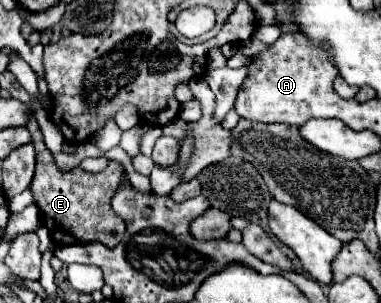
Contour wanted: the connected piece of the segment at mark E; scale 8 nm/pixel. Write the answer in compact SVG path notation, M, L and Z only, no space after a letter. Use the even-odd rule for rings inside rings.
M32 116L32 122L26 126L32 134L32 144L36 148L36 174L30 184L30 190L34 194L34 202L40 208L42 224L48 228L50 238L58 246L76 246L76 244L90 244L100 242L108 248L114 248L124 232L126 224L124 220L112 210L110 200L112 194L116 194L116 186L122 178L122 164L116 160L110 160L108 166L102 172L84 172L82 168L74 168L70 172L60 172L52 160L50 150L46 148L42 140L42 132L38 128L36 118Z

